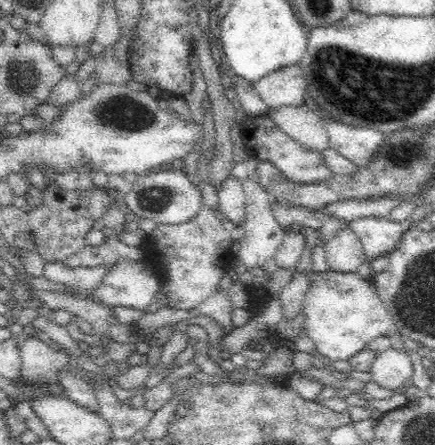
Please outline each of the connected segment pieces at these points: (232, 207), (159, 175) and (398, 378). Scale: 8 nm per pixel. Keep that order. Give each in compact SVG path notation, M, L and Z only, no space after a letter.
M229 176L215 186L216 200L219 209L228 220L233 220L240 225L245 220L246 195L243 189L243 181Z
M166 167L139 175L125 195L125 203L135 216L148 218L156 225L177 225L192 220L205 206L200 187L182 170L166 171Z
M395 349L378 351L371 372L373 382L390 391L411 386L416 375L410 357Z

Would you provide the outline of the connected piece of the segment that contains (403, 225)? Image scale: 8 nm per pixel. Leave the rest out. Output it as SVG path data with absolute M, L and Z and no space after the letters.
M361 218L348 222L350 231L360 240L364 255L367 260L376 260L382 256L389 255L398 248L403 233L412 227L408 220L397 223L390 219Z

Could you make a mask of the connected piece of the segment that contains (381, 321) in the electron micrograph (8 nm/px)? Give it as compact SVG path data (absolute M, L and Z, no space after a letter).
M313 271L310 272L310 279L314 286L304 302L306 320L303 327L323 359L349 362L360 351L365 351L370 342L394 331L392 316L379 300L369 279L363 279L357 273L314 274Z

